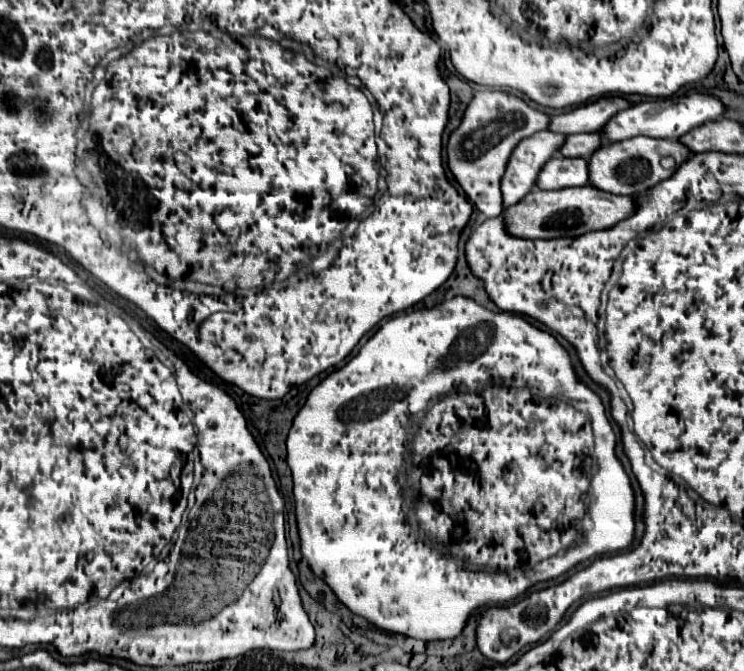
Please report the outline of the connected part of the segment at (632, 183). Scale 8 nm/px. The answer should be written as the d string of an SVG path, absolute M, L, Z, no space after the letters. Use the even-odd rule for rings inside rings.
M637 136L637 138L627 138L621 142L607 142L603 144L589 160L589 178L591 178L591 186L599 188L599 190L609 190L611 194L643 194L647 190L651 190L653 186L657 186L659 182L667 180L683 162L687 162L691 156L689 148L683 146L683 142L675 140L675 138L645 138L645 136ZM671 154L675 158L675 168L665 170L659 160L663 156ZM637 184L643 186L643 190L637 190Z

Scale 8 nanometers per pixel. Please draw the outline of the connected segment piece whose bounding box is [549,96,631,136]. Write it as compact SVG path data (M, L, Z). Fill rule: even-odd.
M605 96L595 102L583 104L571 112L555 114L551 118L549 130L561 132L561 134L579 134L579 132L599 132L613 114L629 108L631 102L627 98L613 98Z

